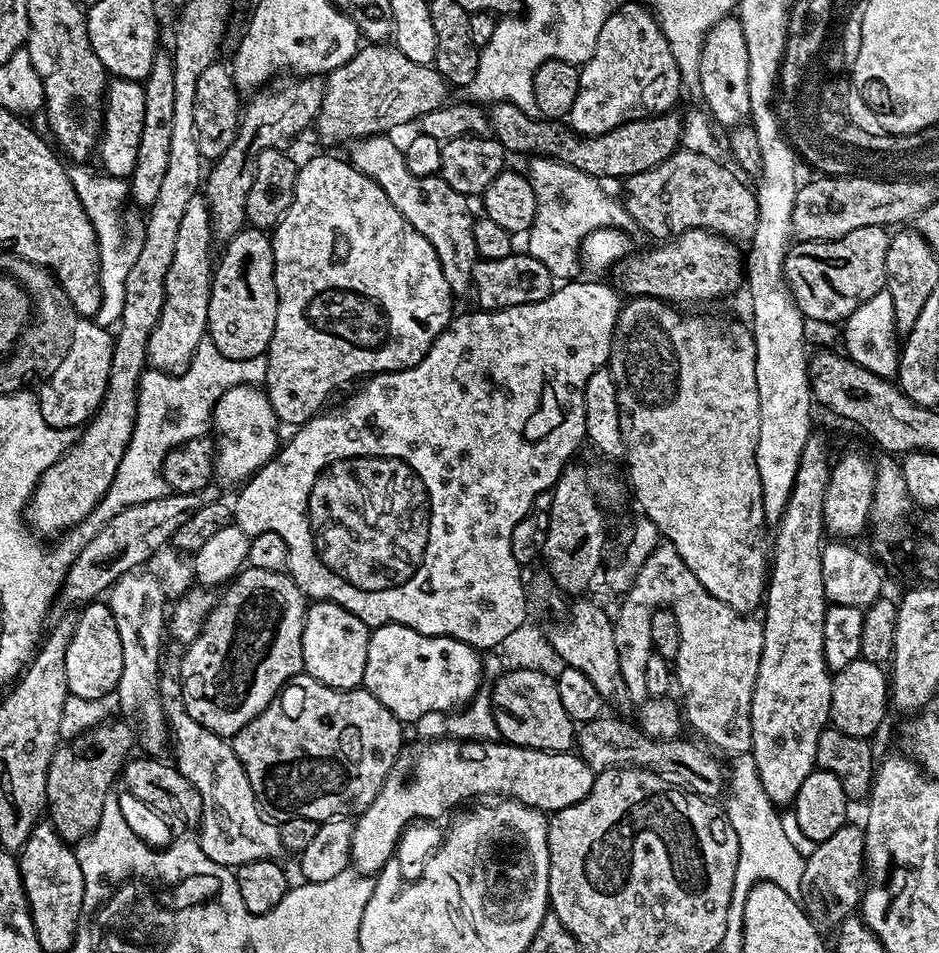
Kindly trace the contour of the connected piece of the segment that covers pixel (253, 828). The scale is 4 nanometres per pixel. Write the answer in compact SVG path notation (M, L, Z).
M176 658L167 660L163 661L160 670L160 701L167 720L171 743L174 746L176 743L176 757L174 757L176 768L192 783L194 790L198 790L202 798L202 814L198 825L200 849L206 854L206 858L210 858L210 862L218 862L223 866L239 866L255 860L276 860L282 852L279 827L271 819L266 818L260 805L257 804L256 795L250 786L250 778L246 778L246 770L242 770L242 762L238 762L231 743L225 737L206 730L206 726L198 726L198 722L194 722L190 714L186 714L180 685L180 660Z

